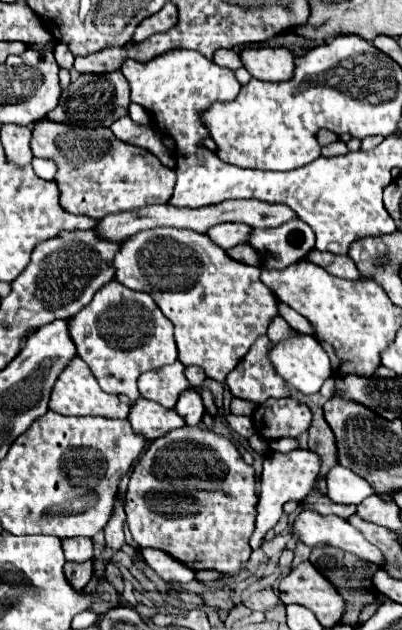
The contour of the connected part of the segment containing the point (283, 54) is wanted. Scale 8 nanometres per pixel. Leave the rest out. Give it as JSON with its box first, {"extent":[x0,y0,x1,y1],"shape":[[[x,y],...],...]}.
{"extent":[240,48,294,82],"shape":[[[248,48],[240,54],[240,60],[258,80],[284,82],[292,78],[294,56],[286,48]]]}

